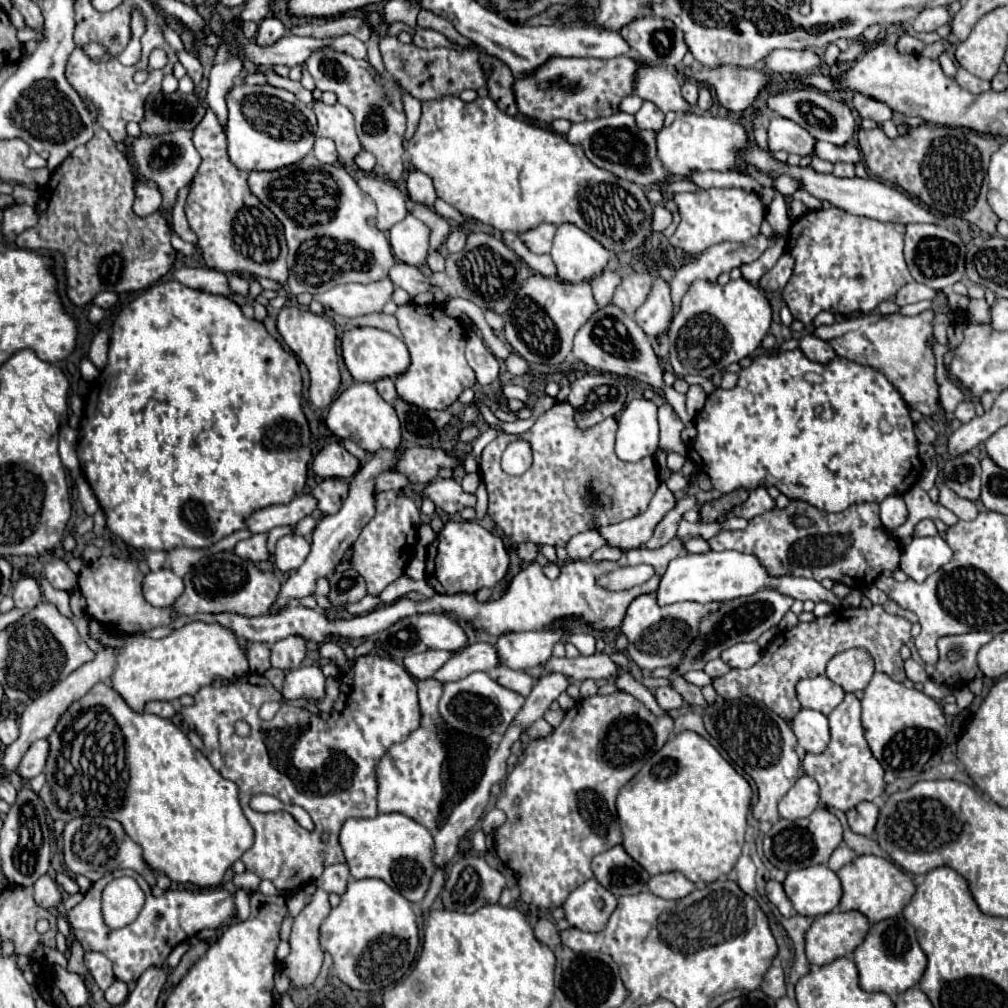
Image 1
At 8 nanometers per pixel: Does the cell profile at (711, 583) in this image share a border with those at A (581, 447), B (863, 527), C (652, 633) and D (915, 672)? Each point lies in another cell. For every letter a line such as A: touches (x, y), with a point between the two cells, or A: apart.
A: apart
B: touches (766, 566)
C: touches (685, 601)
D: apart

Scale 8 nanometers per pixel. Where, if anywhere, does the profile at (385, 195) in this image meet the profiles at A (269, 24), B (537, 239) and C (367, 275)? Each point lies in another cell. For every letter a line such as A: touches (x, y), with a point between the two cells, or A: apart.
A: apart
B: apart
C: touches (375, 205)

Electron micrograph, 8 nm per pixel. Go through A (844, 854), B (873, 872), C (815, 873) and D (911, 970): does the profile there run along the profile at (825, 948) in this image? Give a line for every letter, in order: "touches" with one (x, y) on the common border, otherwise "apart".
A: apart
B: touches (857, 911)
C: touches (825, 913)
D: touches (862, 941)

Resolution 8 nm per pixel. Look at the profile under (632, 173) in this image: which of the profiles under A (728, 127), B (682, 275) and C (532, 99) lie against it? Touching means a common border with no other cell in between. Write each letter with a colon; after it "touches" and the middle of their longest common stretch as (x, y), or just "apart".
A: touches (659, 159)
B: apart
C: touches (596, 117)

